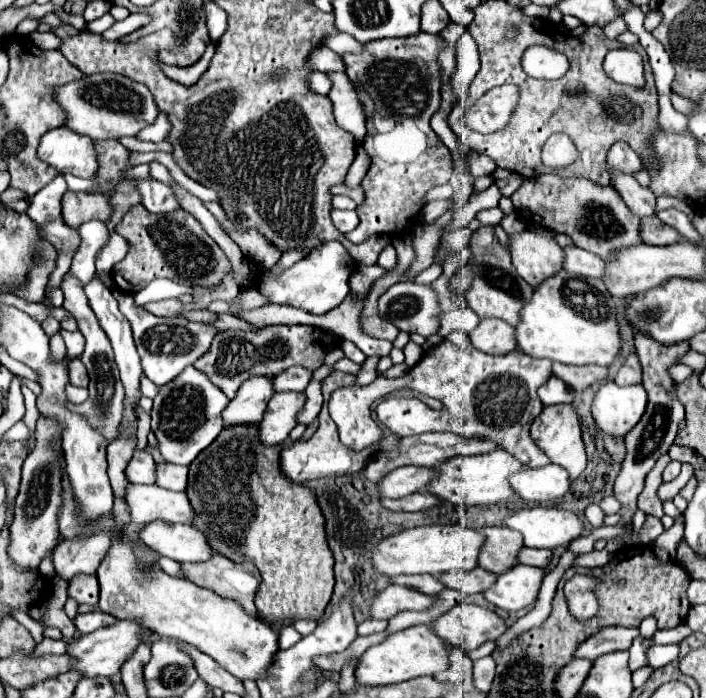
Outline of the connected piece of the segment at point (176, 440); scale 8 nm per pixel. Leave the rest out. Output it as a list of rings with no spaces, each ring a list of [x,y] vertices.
[[[187,366],[175,380],[159,388],[153,400],[151,430],[159,440],[159,452],[167,462],[191,464],[201,450],[205,450],[223,430],[221,412],[229,404],[229,398],[217,388],[203,372]]]

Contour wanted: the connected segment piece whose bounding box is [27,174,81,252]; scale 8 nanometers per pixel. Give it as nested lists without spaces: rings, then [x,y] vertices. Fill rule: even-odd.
[[[59,174],[51,184],[47,184],[41,192],[37,192],[31,198],[31,204],[27,208],[27,216],[57,244],[57,250],[71,250],[75,252],[79,248],[79,234],[77,230],[69,228],[61,220],[61,196],[67,190],[67,182],[63,174]]]

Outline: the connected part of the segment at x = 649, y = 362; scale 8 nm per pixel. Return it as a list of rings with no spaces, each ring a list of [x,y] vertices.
[[[635,336],[635,352],[639,356],[641,370],[643,370],[641,384],[647,390],[649,402],[647,402],[643,418],[625,436],[627,456],[625,456],[623,468],[621,468],[621,472],[615,480],[615,488],[613,488],[613,496],[621,502],[619,516],[621,516],[621,524],[625,524],[625,526],[631,526],[631,522],[633,522],[633,514],[637,512],[637,496],[643,490],[647,472],[653,468],[653,464],[657,462],[659,456],[667,454],[667,450],[671,448],[671,444],[679,432],[679,424],[685,420],[685,410],[683,410],[681,402],[673,396],[673,380],[669,378],[667,368],[673,366],[677,362],[677,358],[683,356],[687,350],[689,350],[687,342],[663,346],[663,344],[653,344],[653,340],[649,340],[647,336]]]

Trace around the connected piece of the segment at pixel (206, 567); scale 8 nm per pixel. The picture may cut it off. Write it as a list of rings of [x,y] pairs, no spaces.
[[[213,554],[207,562],[197,564],[181,564],[183,578],[217,592],[221,598],[229,598],[239,602],[251,616],[257,616],[253,598],[257,586],[261,584],[261,576],[257,568],[249,562],[235,564],[221,554]]]

